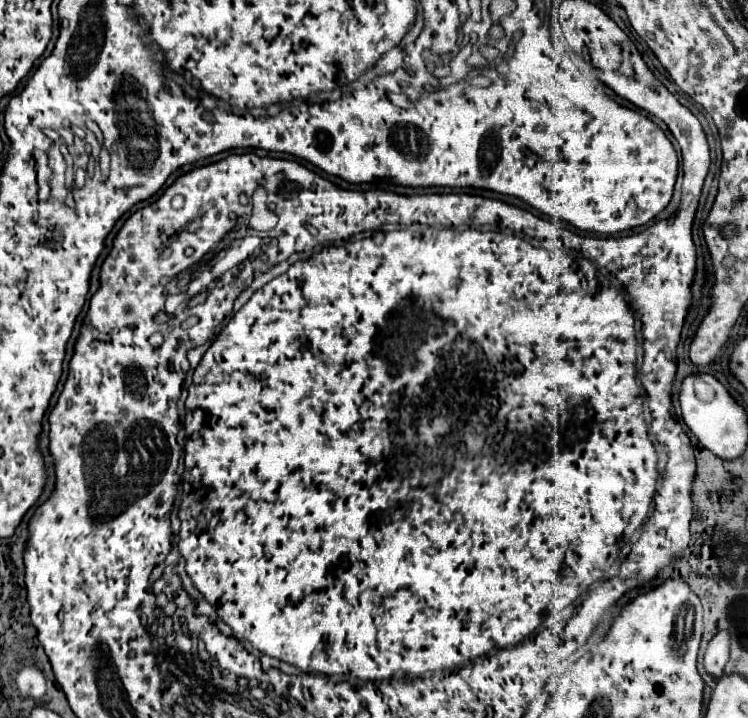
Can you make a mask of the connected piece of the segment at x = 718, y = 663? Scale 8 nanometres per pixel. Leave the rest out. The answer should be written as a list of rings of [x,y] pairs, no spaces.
[[[719,631],[711,639],[711,643],[707,647],[707,653],[705,653],[705,659],[703,659],[703,665],[713,677],[723,675],[723,669],[725,669],[725,665],[729,661],[729,645],[731,645],[729,631]]]

